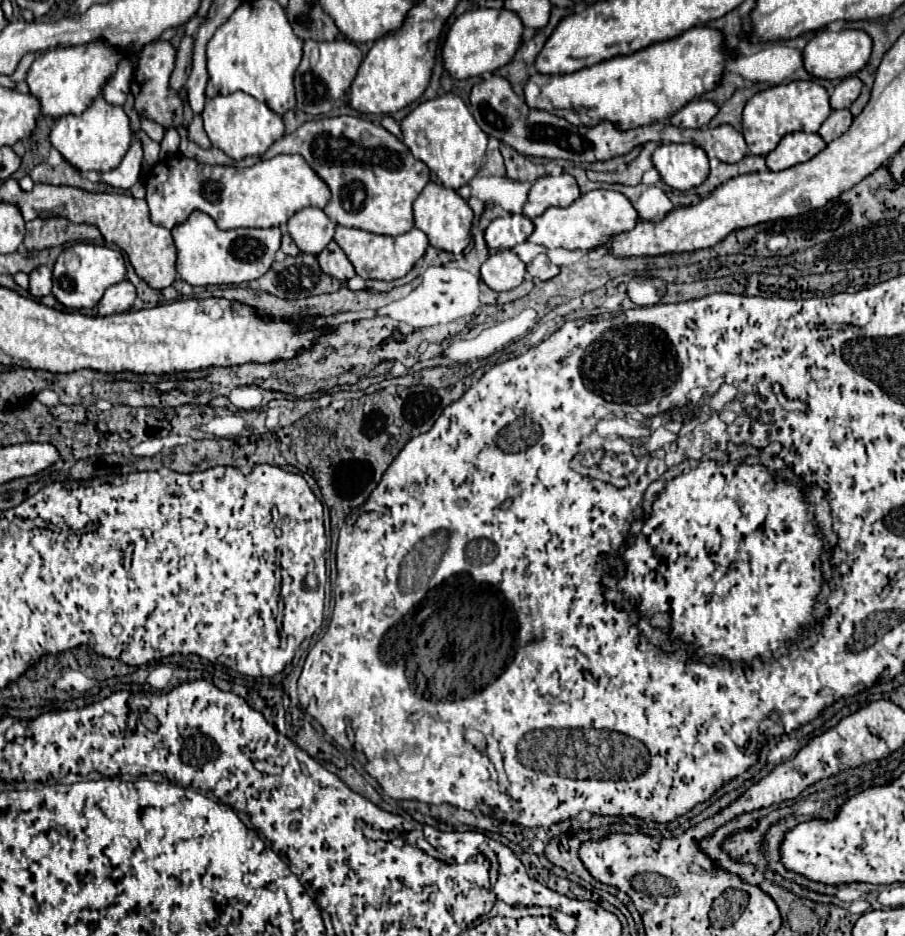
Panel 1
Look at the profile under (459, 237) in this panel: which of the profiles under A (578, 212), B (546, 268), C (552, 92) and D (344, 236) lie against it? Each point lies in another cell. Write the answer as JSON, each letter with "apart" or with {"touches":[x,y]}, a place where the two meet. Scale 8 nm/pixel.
{"A":"apart","B":"apart","C":"apart","D":{"touches":[424,234]}}

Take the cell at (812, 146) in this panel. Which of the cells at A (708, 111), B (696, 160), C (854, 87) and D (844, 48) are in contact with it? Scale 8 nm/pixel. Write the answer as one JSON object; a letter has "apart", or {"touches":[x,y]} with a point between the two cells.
{"A":"apart","B":"apart","C":"apart","D":"apart"}

